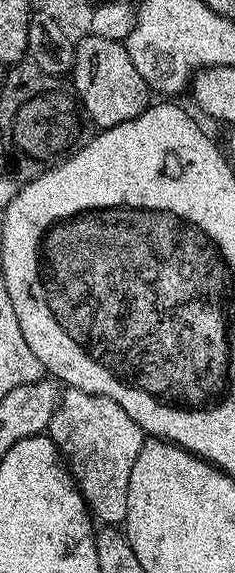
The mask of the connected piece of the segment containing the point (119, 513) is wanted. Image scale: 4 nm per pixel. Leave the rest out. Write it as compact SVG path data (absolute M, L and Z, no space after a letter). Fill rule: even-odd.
M66 389L61 392L48 434L62 452L91 516L102 525L125 524L128 481L144 442L140 425L136 425L136 421L132 421L132 417L108 397Z

